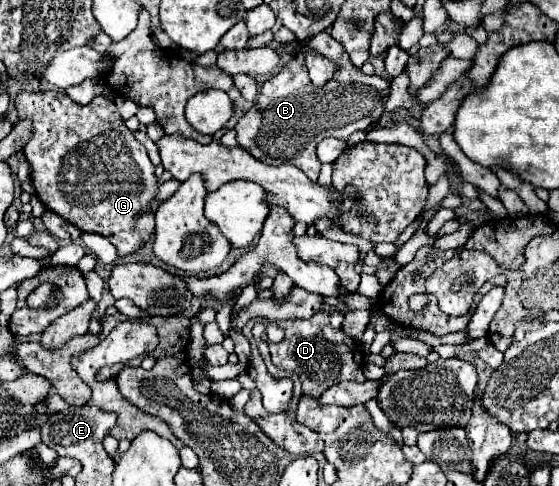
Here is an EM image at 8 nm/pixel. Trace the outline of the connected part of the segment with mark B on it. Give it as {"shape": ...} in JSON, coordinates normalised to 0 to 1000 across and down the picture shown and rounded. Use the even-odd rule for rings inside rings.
{"shape":[[[587,68],[558,76],[551,97],[583,113],[601,134],[597,158],[583,167],[580,179],[562,179],[551,158],[544,117],[530,113],[526,126],[512,130],[504,146],[487,154],[487,163],[469,175],[465,200],[454,208],[451,224],[422,253],[422,274],[426,298],[451,323],[469,327],[479,340],[522,335],[565,372],[576,344],[572,327],[565,327],[569,294],[580,282],[623,286],[626,274],[655,270],[662,257],[676,253],[698,191],[698,167],[676,154],[651,154],[623,126],[623,109],[612,88],[594,80]]]}

